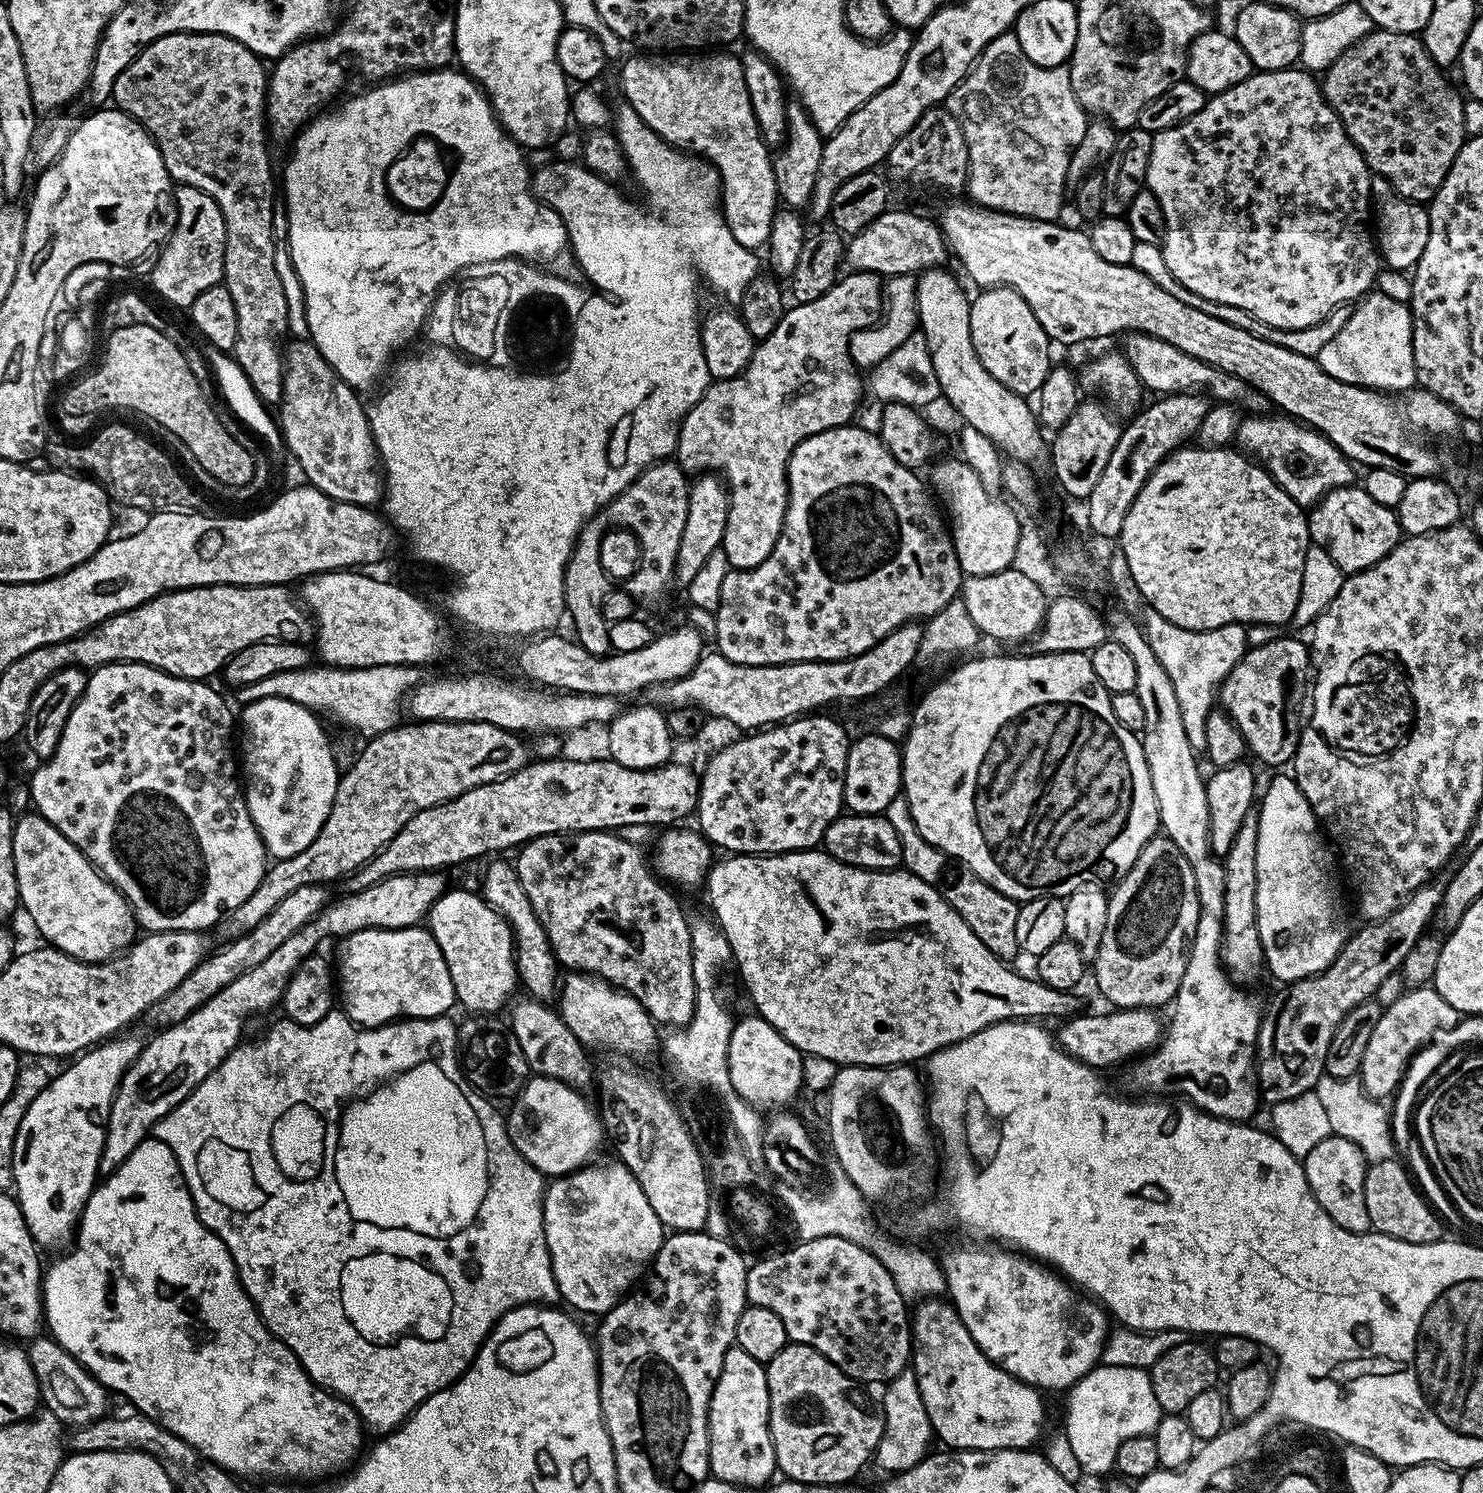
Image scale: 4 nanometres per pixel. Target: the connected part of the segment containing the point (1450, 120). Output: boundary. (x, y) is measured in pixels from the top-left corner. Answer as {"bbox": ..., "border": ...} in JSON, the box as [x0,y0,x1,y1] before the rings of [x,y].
{"bbox":[1322,30,1466,202],"border":[[[1373,30],[1366,38],[1362,38],[1354,46],[1350,46],[1350,50],[1341,53],[1340,57],[1329,66],[1327,72],[1323,73],[1322,76],[1322,91],[1326,102],[1338,114],[1338,118],[1342,122],[1346,134],[1354,142],[1354,146],[1358,146],[1362,158],[1368,164],[1368,171],[1381,176],[1386,182],[1390,182],[1390,186],[1398,195],[1413,202],[1431,201],[1432,195],[1442,186],[1454,158],[1458,158],[1458,150],[1464,145],[1466,139],[1464,128],[1465,97],[1463,95],[1460,97],[1456,93],[1455,86],[1444,76],[1447,76],[1445,69],[1436,64],[1434,58],[1430,58],[1423,39],[1419,35],[1411,32],[1385,32],[1383,30]]]}

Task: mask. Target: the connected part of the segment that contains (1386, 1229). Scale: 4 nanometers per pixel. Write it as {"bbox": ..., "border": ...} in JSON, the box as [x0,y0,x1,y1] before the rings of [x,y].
{"bbox":[1365,1158,1446,1244],"border":[[[1391,1158],[1369,1163],[1365,1170],[1365,1200],[1371,1231],[1415,1244],[1433,1244],[1445,1239],[1446,1232],[1439,1214],[1424,1201],[1423,1194],[1397,1160]]]}

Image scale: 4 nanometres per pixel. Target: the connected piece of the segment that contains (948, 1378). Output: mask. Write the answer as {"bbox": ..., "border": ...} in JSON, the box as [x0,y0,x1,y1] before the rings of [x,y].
{"bbox":[910,1298,1044,1452],"border":[[[925,1298],[915,1305],[914,1311],[910,1316],[910,1327],[912,1329],[912,1338],[914,1347],[912,1350],[912,1358],[910,1361],[910,1371],[916,1375],[916,1389],[920,1392],[922,1402],[926,1406],[926,1414],[931,1431],[947,1447],[952,1450],[967,1450],[970,1452],[997,1452],[999,1448],[1027,1448],[1031,1449],[1032,1444],[1040,1436],[1040,1431],[1044,1428],[1044,1400],[1041,1389],[1034,1388],[1030,1384],[1024,1384],[1017,1376],[1012,1376],[1009,1372],[1003,1372],[996,1365],[990,1363],[986,1358],[986,1354],[982,1354],[982,1350],[974,1342],[974,1338],[970,1338],[970,1330],[966,1330],[966,1326],[960,1321],[960,1315],[951,1303],[944,1298]]]}

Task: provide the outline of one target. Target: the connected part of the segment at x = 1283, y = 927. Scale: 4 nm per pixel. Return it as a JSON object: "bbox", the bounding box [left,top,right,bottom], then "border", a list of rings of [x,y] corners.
{"bbox":[1256,775,1344,978],"border":[[[1291,775],[1276,776],[1268,789],[1263,789],[1258,804],[1258,898],[1256,925],[1264,944],[1264,962],[1276,976],[1299,978],[1318,975],[1344,946],[1344,916],[1336,912],[1336,884],[1328,880],[1328,848],[1323,839],[1315,836],[1318,821],[1312,814],[1310,802],[1304,800],[1302,790]]]}

